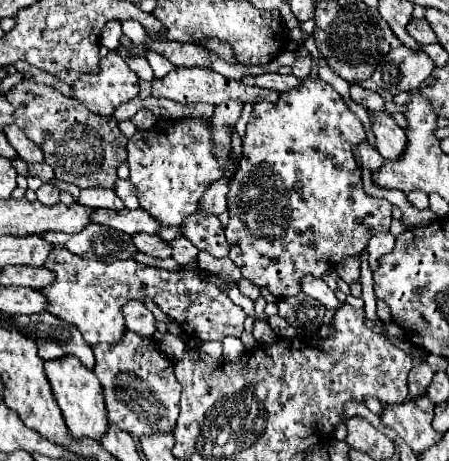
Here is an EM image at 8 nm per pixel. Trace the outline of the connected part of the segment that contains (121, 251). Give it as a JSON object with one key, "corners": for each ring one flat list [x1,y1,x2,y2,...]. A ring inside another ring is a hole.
{"corners":[[91,223,87,231,79,231,75,235,51,231,43,235,43,239,47,239,53,245,61,245,83,259,97,259,101,263,133,259,139,253,133,245,133,235,115,231,99,223]]}

